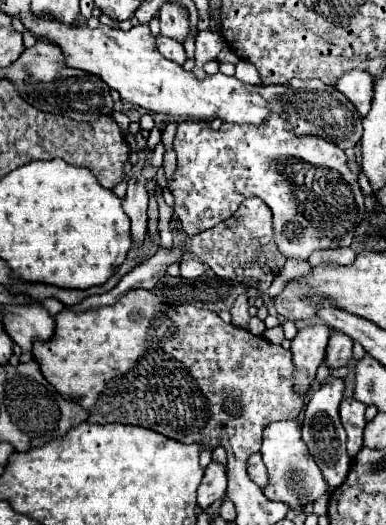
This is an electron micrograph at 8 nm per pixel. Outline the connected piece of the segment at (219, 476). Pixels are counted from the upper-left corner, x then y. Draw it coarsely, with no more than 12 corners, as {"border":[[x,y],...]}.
{"border":[[226,465],[206,467],[198,505],[210,507],[226,495]]}

